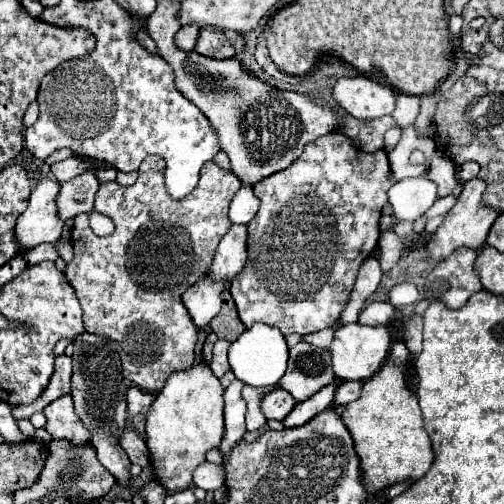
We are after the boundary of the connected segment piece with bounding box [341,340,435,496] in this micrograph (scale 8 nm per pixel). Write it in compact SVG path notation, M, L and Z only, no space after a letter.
M395 340L391 344L391 354L381 370L363 382L361 398L353 404L347 404L341 414L343 424L347 426L355 452L361 464L361 480L367 494L377 494L379 490L393 486L397 482L415 482L433 464L431 440L423 428L423 414L419 410L417 396L407 388L403 378L403 366L409 358L409 350L403 342Z

